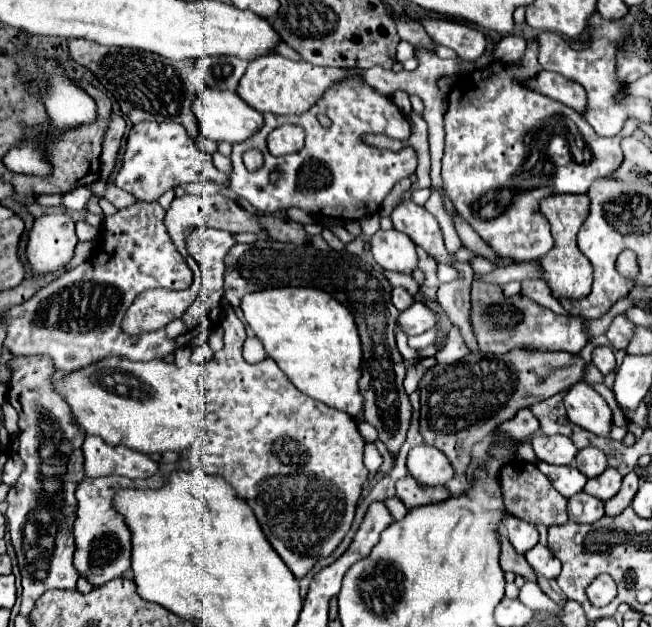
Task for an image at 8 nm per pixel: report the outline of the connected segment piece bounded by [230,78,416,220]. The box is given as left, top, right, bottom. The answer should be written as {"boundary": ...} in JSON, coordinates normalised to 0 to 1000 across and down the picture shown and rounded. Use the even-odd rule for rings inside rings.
{"boundary":[[[534,124],[509,137],[488,159],[488,166],[479,169],[469,182],[460,182],[460,185],[405,182],[402,207],[390,220],[359,230],[359,242],[356,242],[359,274],[353,284],[353,300],[359,303],[362,313],[380,319],[396,338],[408,338],[408,341],[451,329],[485,344],[521,348],[521,351],[552,351],[558,344],[567,344],[583,335],[586,319],[595,313],[595,306],[613,284],[635,278],[638,242],[626,233],[617,236],[613,242],[574,236],[555,223],[558,214],[592,214],[607,223],[626,223],[629,195],[595,153],[580,150],[577,144],[571,144],[567,137],[555,134],[546,124]],[[491,182],[506,188],[503,204],[491,198],[488,191]],[[583,182],[595,182],[589,185],[586,201],[583,201]],[[433,198],[463,201],[469,211],[469,230],[460,242],[423,252],[411,242],[408,220],[420,204]],[[383,236],[396,236],[405,246],[405,262],[393,274],[380,274],[371,258],[371,246]],[[417,268],[433,271],[433,284],[426,290],[414,290],[411,284]]]}

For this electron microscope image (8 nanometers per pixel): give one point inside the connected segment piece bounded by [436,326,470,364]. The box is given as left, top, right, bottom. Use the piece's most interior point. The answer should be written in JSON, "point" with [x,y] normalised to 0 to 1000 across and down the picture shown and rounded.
{"point":[698,558]}

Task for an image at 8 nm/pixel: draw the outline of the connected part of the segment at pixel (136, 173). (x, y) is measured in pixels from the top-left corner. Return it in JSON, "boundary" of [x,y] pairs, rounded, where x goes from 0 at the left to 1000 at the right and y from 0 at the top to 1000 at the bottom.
{"boundary":[[[215,195],[206,198],[196,223],[193,242],[187,249],[187,268],[175,284],[175,293],[187,303],[206,309],[215,319],[236,322],[242,313],[276,290],[304,290],[322,287],[331,293],[344,293],[350,284],[331,271],[325,249],[313,246],[294,220],[279,220],[282,201],[267,195]]]}

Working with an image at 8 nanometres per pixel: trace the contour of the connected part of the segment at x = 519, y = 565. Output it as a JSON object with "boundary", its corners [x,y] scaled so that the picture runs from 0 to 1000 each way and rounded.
{"boundary":[[[767,858],[767,864],[770,864],[770,884],[767,884],[767,903],[770,903],[770,909],[773,912],[798,915],[798,919],[804,919],[813,928],[822,928],[822,915],[819,915],[816,903],[807,896],[807,890],[801,884],[794,884],[782,871],[779,858]]]}

